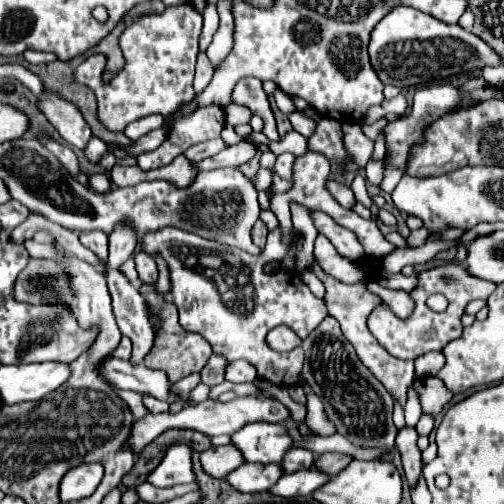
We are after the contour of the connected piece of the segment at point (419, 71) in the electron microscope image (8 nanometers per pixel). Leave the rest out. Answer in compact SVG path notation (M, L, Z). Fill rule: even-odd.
M409 6L393 8L375 26L369 42L369 56L381 82L393 84L397 88L431 84L449 76L481 74L485 66L503 64L501 56L473 32L463 30L459 24L449 26Z

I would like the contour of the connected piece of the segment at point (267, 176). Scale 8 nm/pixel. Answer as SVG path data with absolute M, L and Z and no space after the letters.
M259 170L257 174L255 174L255 188L257 190L267 190L269 186L271 186L271 176L273 176L273 172L271 170Z

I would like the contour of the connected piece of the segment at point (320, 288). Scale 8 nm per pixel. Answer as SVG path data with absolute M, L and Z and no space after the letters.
M306 270L301 275L303 282L309 287L311 292L318 298L323 298L325 295L324 284L315 276L314 273Z

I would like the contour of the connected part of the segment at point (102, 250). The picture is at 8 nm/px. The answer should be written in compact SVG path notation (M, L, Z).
M81 232L79 240L83 246L93 250L101 260L107 260L107 234L105 232Z

